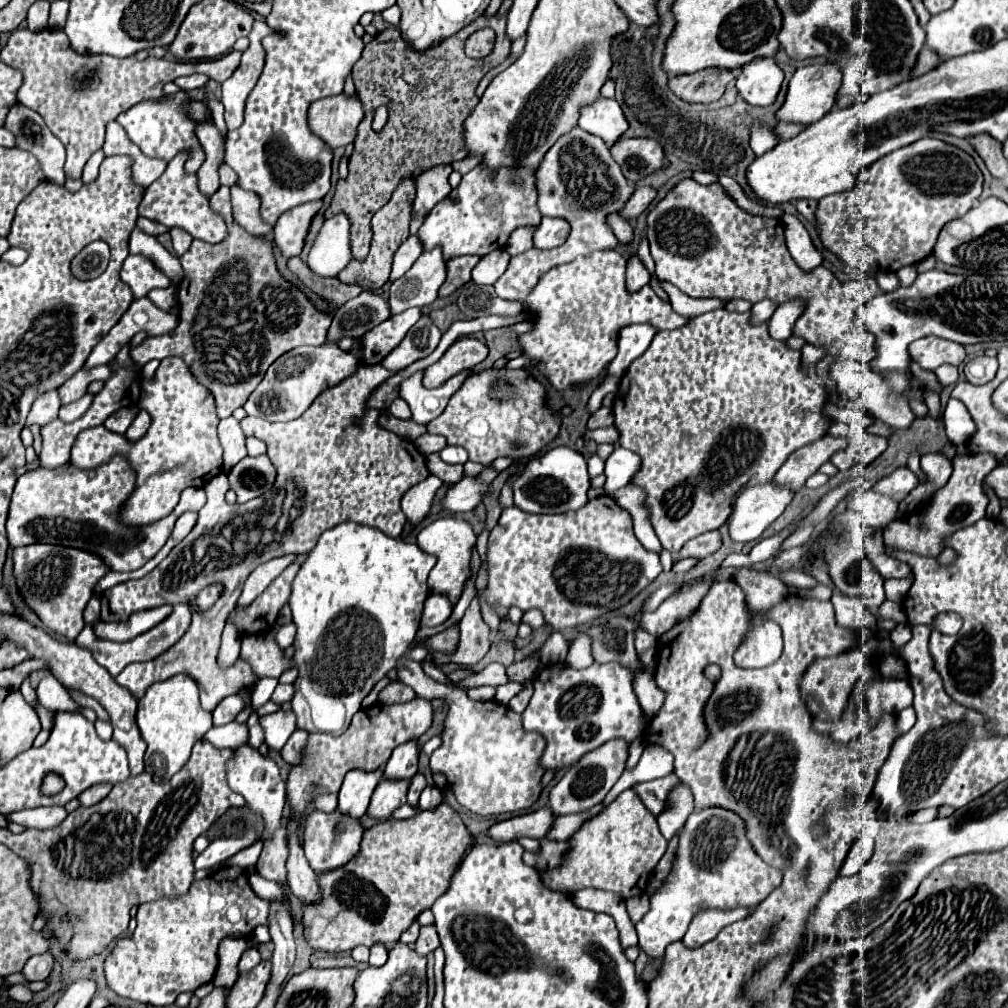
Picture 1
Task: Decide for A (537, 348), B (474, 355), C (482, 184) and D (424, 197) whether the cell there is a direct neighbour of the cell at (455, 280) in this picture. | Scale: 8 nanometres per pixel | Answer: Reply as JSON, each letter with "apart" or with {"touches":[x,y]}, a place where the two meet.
{"A":"apart","B":"apart","C":{"touches":[465,255]},"D":"apart"}

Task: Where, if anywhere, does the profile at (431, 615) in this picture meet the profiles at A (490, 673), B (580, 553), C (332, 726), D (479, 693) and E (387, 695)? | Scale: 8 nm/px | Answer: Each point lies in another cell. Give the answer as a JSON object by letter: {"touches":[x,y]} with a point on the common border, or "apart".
{"A":"apart","B":"apart","C":{"touches":[423,608]},"D":"apart","E":"apart"}

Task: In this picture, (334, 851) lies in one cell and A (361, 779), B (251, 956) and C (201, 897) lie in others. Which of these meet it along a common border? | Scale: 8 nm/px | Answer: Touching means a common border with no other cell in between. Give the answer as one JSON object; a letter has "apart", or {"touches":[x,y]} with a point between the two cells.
{"A":{"touches":[347,814]},"B":"apart","C":"apart"}

